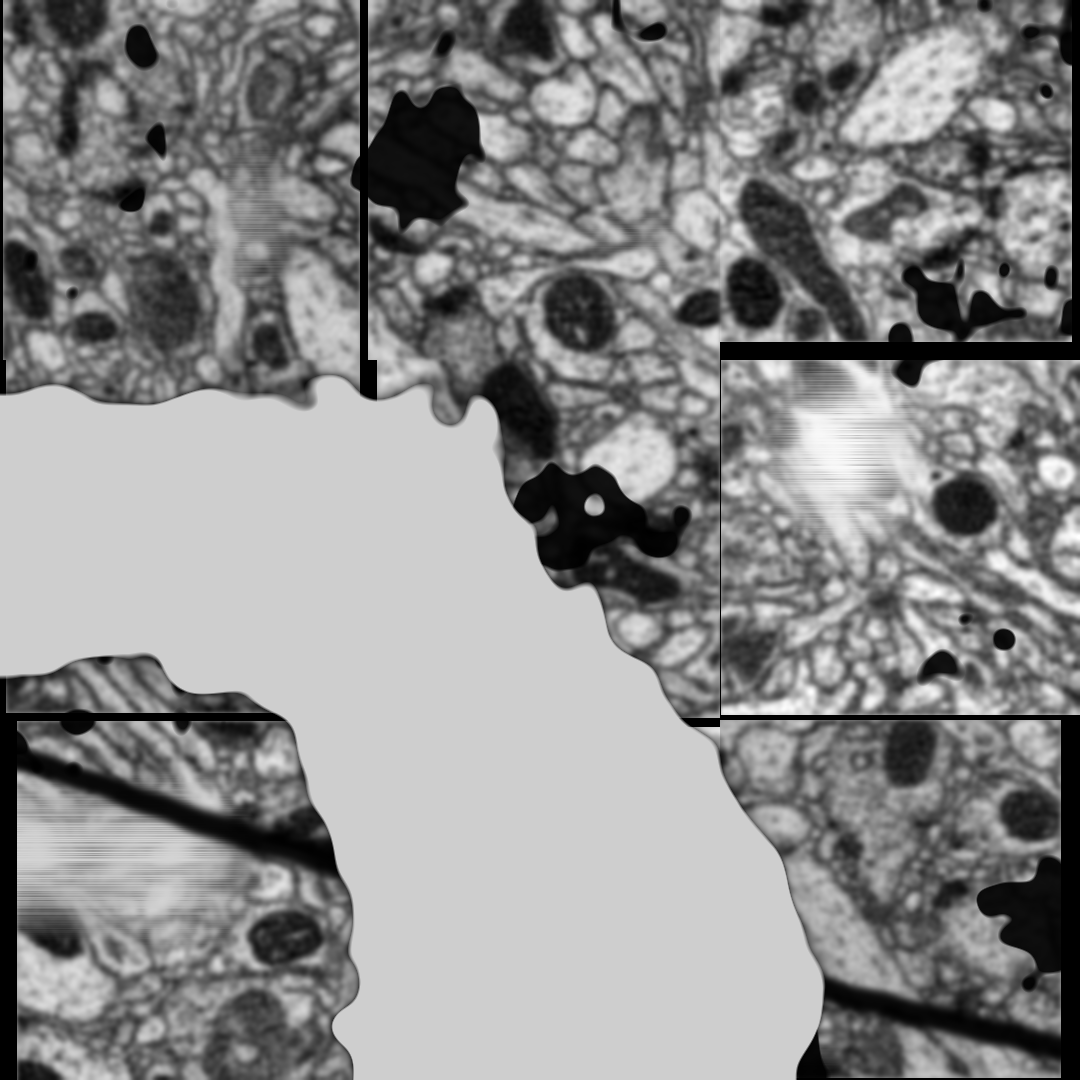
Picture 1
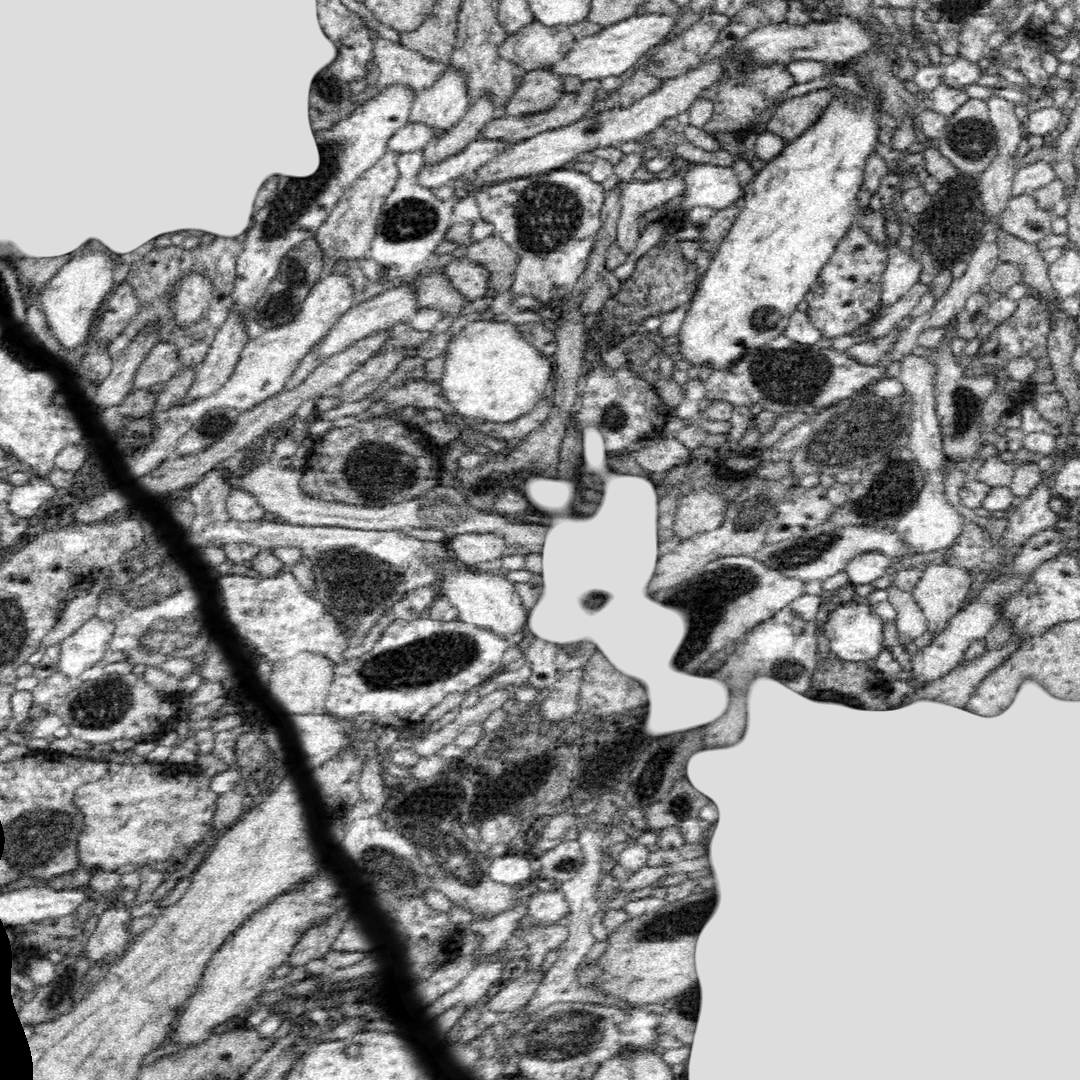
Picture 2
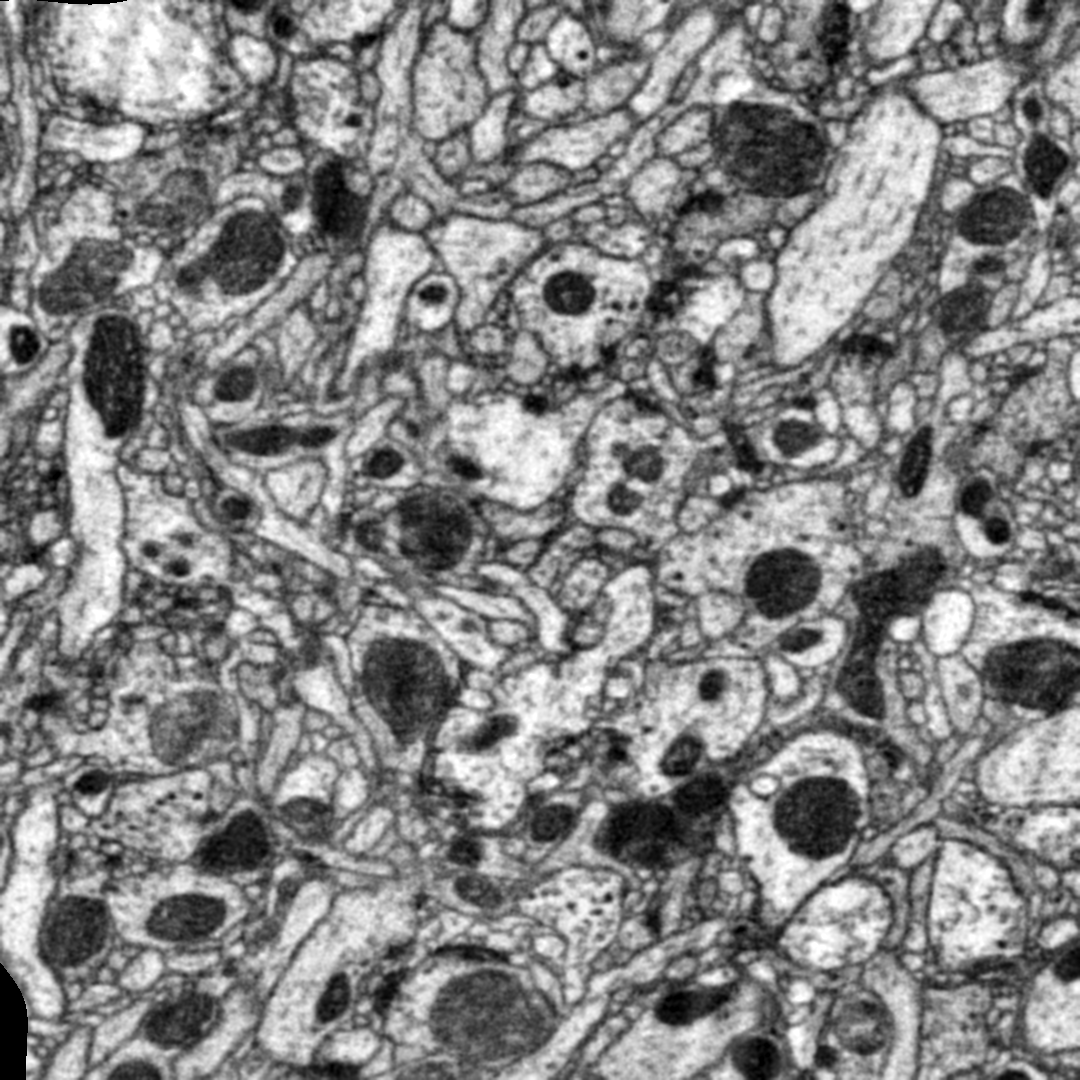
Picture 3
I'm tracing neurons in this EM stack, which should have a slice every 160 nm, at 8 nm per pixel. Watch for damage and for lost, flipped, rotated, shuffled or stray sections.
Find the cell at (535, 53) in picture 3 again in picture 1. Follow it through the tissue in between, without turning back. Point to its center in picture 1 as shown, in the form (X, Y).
(613, 116)

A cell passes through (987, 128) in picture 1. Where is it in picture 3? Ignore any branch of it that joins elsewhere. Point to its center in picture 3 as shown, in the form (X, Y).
(59, 133)

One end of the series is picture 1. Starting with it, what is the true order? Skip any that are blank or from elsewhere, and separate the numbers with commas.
1, 2, 3

